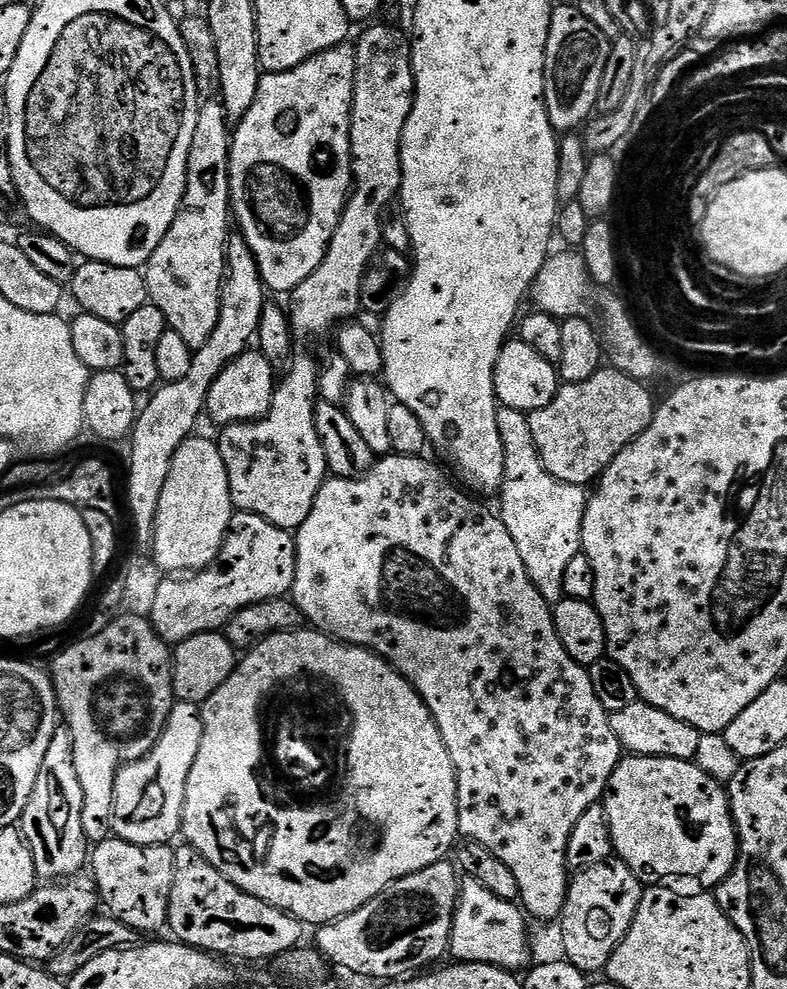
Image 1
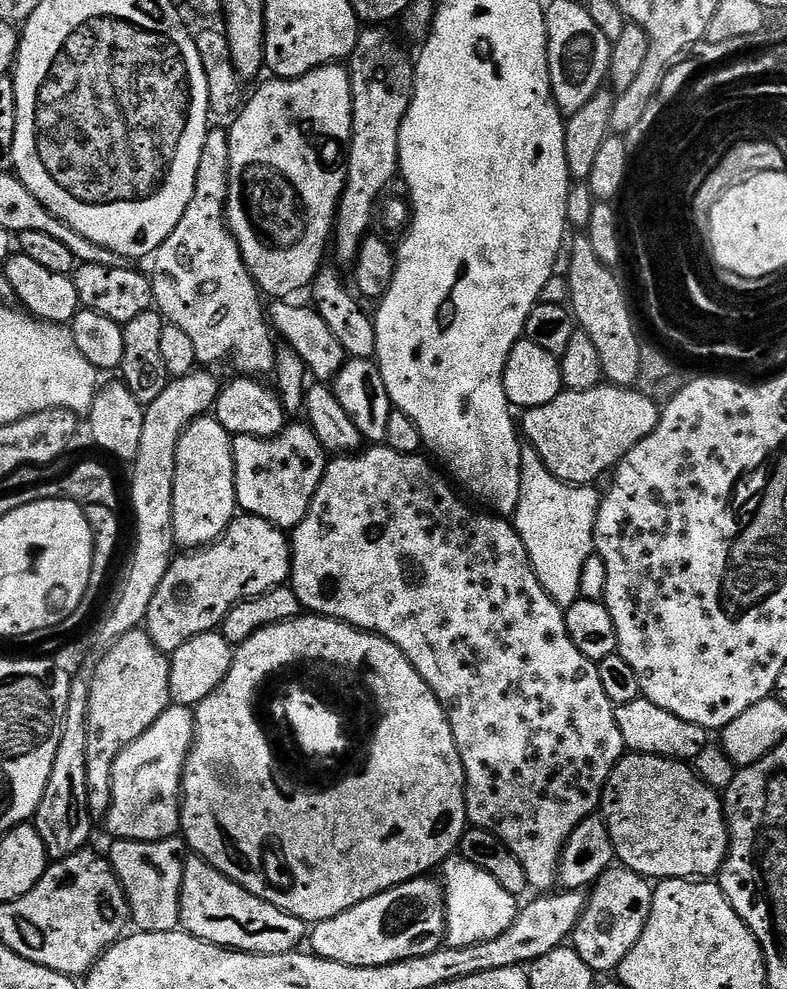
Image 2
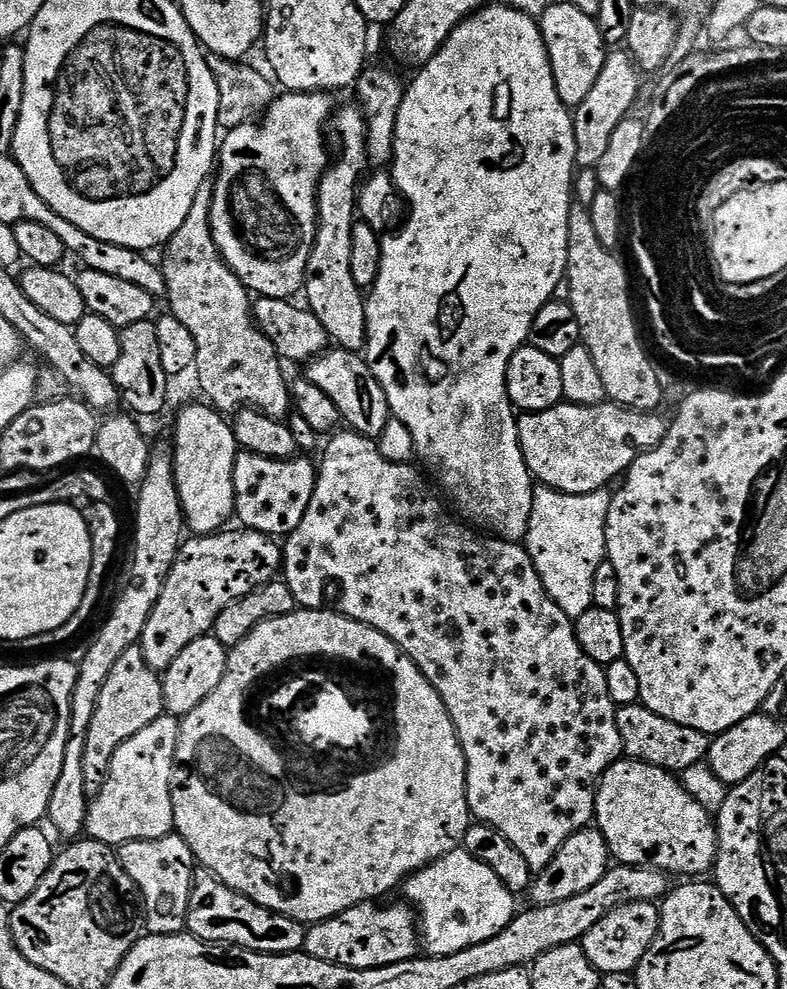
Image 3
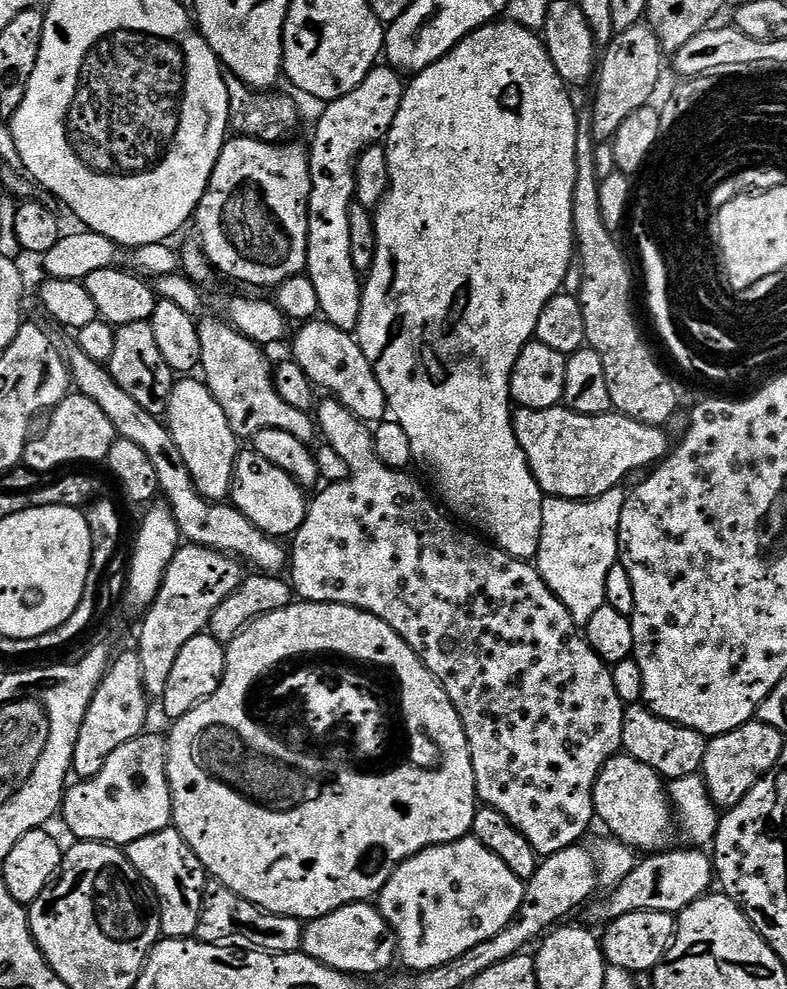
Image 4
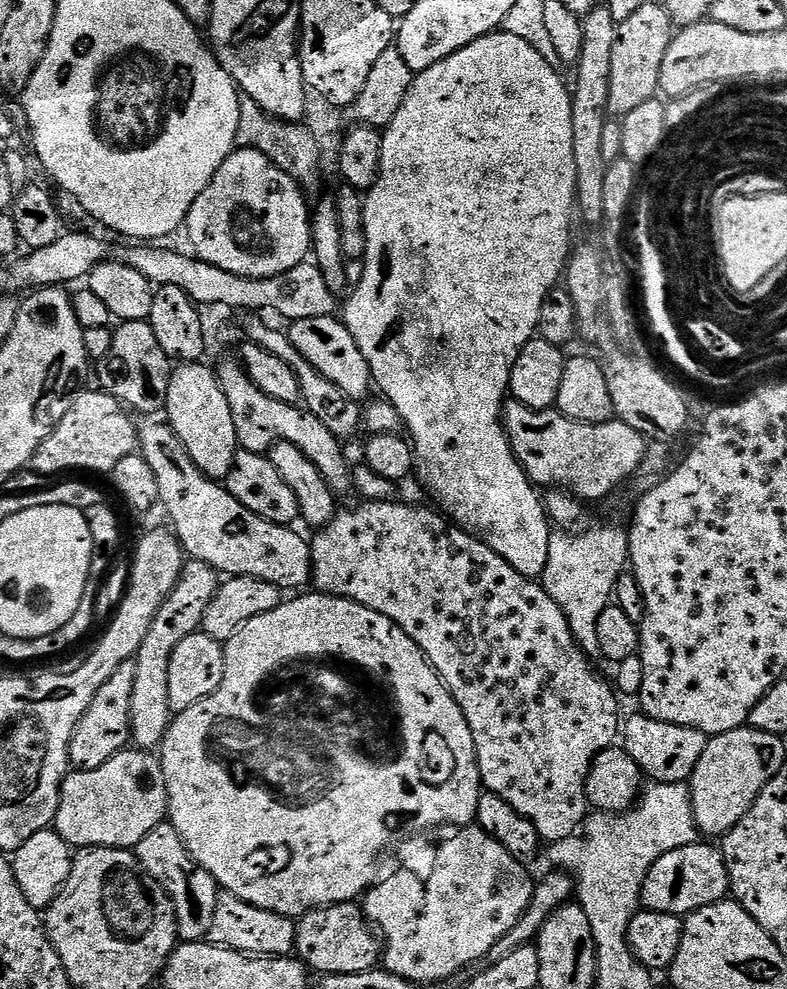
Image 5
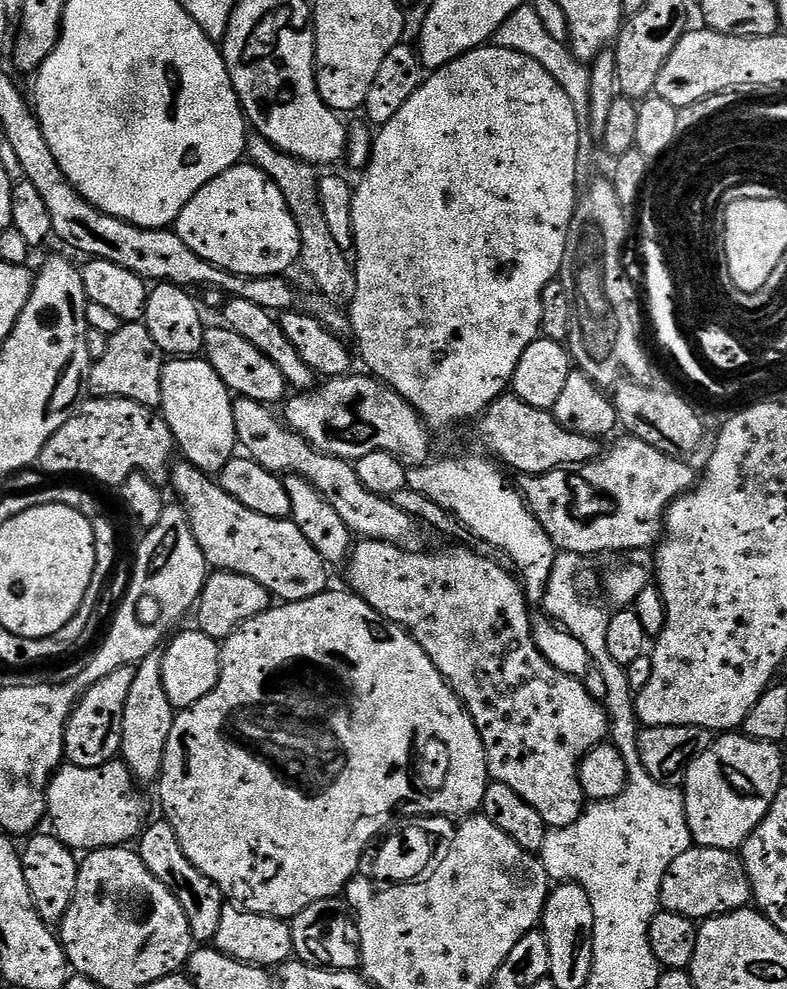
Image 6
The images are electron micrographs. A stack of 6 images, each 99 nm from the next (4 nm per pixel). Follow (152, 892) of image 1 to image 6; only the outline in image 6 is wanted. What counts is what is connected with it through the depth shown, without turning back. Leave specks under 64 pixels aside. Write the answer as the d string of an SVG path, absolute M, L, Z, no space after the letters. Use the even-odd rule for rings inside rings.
M157 818L151 824L152 821L138 837L138 851L146 870L150 870L150 874L154 874L158 882L168 887L174 894L174 898L178 898L182 910L186 910L186 922L190 922L193 941L215 941L218 934L218 921L222 918L222 910L226 903L224 893L213 880L206 878L206 874L202 874L202 870L198 870L198 866L194 866L194 862L190 862L190 858L186 858L178 842L178 834L174 834L167 820Z

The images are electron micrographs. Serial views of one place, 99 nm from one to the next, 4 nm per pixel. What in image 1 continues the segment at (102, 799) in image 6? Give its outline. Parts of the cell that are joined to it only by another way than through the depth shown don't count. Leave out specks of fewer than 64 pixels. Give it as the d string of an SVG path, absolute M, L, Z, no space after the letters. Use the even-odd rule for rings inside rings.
M185 700L173 703L170 718L164 727L164 733L158 738L154 750L141 760L130 762L120 770L114 786L114 826L113 833L119 839L136 844L140 848L149 848L155 844L167 845L168 840L179 837L184 822L184 803L186 802L186 782L190 770L198 758L198 746L202 746L204 717L201 705L191 704Z

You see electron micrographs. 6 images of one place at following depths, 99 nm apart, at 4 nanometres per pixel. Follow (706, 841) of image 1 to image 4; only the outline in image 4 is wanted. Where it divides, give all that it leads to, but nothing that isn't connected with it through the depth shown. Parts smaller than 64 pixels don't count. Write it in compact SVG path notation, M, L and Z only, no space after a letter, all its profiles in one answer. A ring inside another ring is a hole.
M617 754L604 763L594 786L594 806L599 823L601 820L612 831L609 833L622 843L644 854L655 854L669 847L668 835L672 832L672 824L674 828L674 809L666 781L657 772L650 770L650 766L638 762L634 757Z

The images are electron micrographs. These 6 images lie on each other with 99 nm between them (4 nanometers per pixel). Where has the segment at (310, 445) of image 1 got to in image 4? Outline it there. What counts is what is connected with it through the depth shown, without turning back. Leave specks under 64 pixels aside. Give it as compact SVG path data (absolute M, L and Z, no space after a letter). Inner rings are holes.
M251 450L241 451L232 471L231 507L236 508L258 530L273 538L291 538L302 526L310 500L305 489L286 470L278 470Z

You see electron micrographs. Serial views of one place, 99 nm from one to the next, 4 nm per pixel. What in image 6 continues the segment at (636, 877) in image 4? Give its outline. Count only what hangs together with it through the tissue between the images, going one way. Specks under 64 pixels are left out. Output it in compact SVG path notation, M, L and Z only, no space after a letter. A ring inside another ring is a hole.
M691 847L686 854L678 854L669 866L660 887L660 907L665 912L673 912L693 922L709 920L711 916L721 916L727 912L737 912L739 908L749 907L752 900L752 887L744 869L744 861L735 851L727 852L717 848Z

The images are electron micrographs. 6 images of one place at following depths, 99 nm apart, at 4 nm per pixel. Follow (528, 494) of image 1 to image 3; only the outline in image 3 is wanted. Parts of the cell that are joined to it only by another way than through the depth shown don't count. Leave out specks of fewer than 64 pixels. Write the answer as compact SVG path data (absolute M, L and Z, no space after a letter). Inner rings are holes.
M540 486L532 494L528 532L522 543L538 570L542 586L574 622L594 606L595 575L608 555L606 514L610 514L611 501L608 488L590 494L566 494Z

